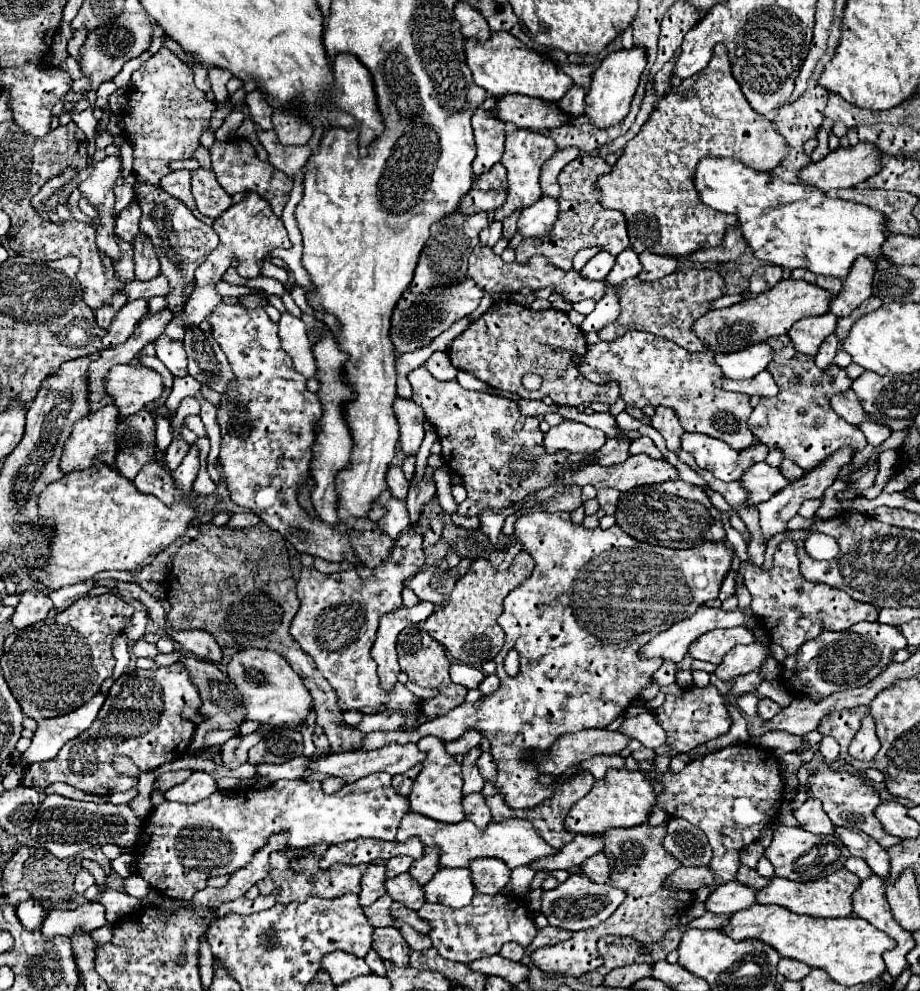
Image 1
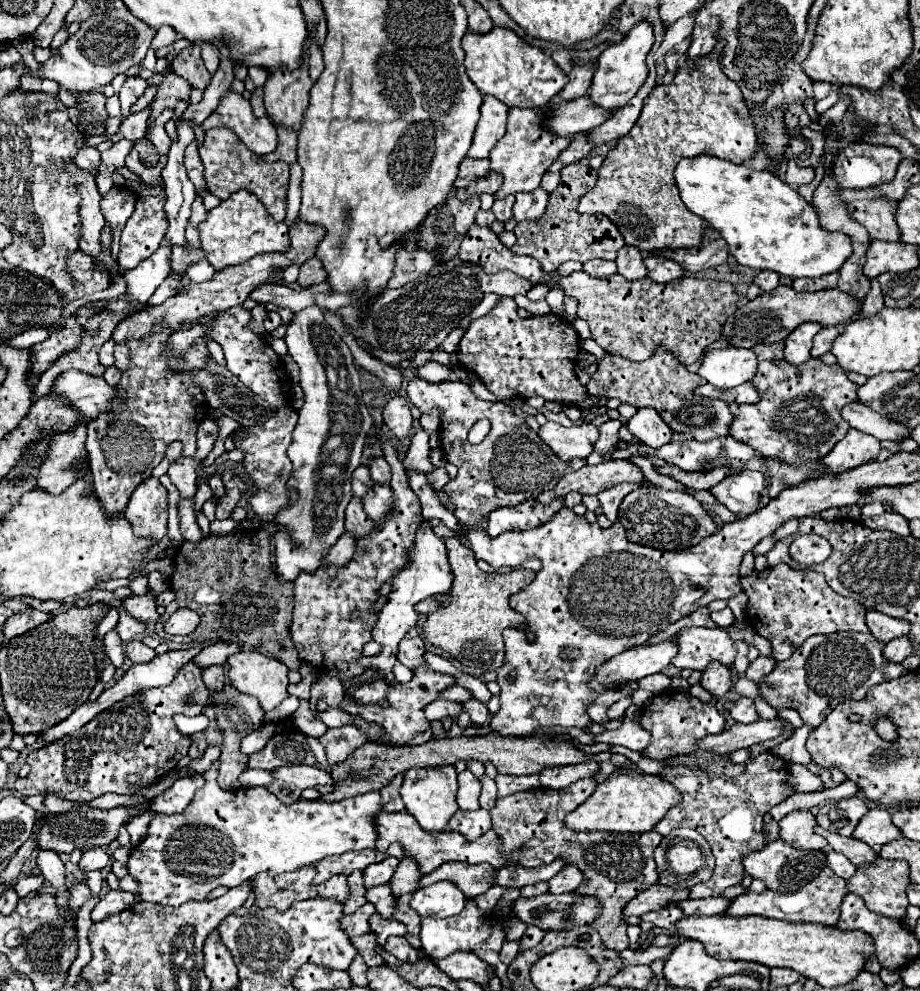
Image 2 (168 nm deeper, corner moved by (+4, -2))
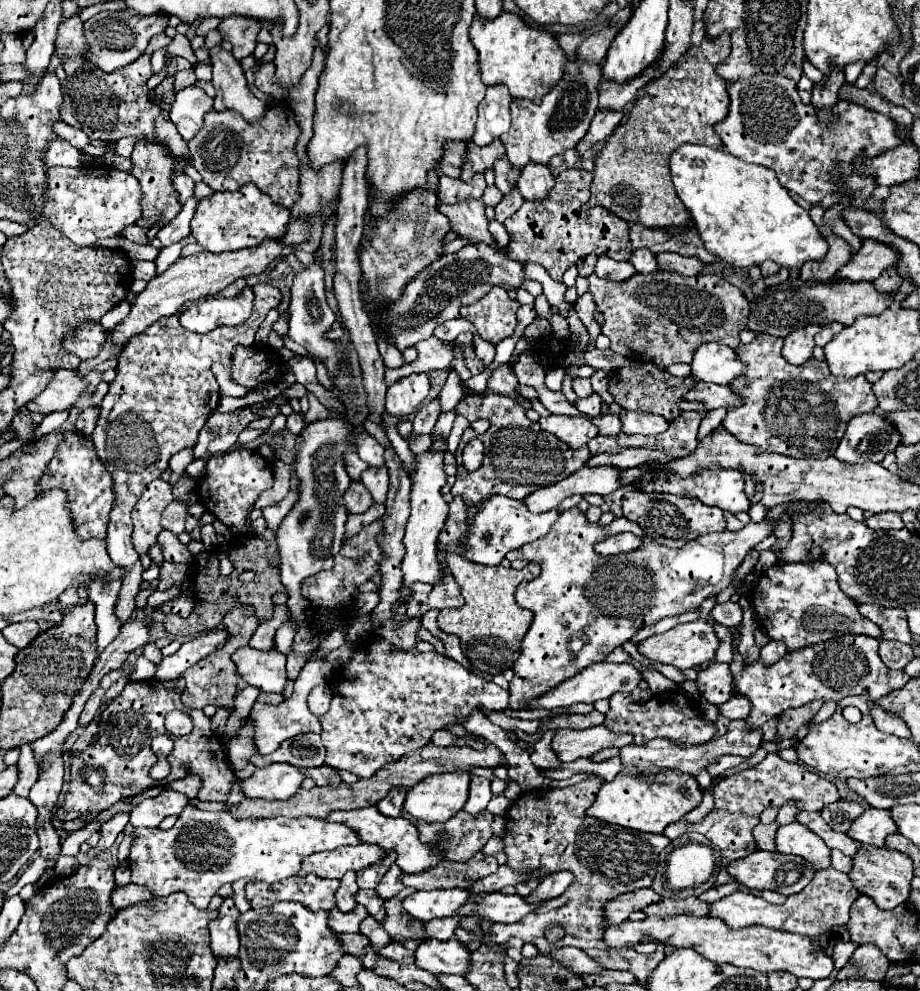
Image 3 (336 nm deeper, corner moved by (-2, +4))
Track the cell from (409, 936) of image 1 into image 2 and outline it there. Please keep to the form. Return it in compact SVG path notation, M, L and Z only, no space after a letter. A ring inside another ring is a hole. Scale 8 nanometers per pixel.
M392 936L390 940L386 940L384 944L384 950L394 954L398 960L404 960L404 962L416 962L420 958L420 950L416 950L414 946L408 944L406 938L398 938L398 936Z

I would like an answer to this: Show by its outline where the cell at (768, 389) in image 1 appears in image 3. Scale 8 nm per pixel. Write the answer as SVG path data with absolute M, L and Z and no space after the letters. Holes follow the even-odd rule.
M696 382L684 394L684 398L702 402L706 410L714 410L714 408L720 408L720 406L734 408L734 406L742 404L742 398L732 394L732 390L728 386L716 386L716 384L706 384L706 382Z

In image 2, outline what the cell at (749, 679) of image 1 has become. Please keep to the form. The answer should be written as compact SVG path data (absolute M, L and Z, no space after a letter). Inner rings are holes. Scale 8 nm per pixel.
M758 656L754 662L750 662L748 670L746 670L746 678L754 680L756 684L760 684L774 668L776 660L774 658L766 658L766 656Z

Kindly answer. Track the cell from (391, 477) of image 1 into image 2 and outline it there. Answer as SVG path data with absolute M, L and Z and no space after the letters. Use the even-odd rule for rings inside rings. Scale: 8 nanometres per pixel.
M374 458L370 462L370 474L372 474L372 480L374 482L390 486L390 466L386 464L384 458Z

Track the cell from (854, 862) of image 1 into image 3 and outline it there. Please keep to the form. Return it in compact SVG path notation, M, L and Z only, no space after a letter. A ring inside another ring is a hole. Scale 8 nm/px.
M832 850L830 856L832 856L832 868L836 868L838 872L850 872L852 870L852 858L842 854L840 850Z

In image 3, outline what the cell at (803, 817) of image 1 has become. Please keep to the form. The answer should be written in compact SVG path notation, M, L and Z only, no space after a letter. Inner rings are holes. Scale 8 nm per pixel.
M792 822L786 826L780 826L776 832L776 852L780 854L794 854L804 858L812 864L814 872L824 870L830 866L830 848L820 842L812 830L806 826Z

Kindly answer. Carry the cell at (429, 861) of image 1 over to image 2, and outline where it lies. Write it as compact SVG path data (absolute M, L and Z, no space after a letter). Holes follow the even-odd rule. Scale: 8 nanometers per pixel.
M410 856L404 858L398 864L398 868L390 880L394 896L404 896L404 894L416 892L420 878L422 878L422 874L418 872L418 864L414 864L414 860L410 860Z

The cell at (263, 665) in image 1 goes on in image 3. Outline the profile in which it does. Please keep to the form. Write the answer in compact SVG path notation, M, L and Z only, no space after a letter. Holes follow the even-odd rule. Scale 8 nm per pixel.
M242 646L232 654L232 662L246 684L256 686L262 692L284 692L288 682L284 654L276 650L260 652L250 646Z

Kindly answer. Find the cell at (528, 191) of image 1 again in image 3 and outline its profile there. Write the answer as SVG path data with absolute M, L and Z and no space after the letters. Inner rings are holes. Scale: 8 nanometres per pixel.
M578 58L566 62L564 78L542 98L542 104L528 100L514 100L512 126L500 136L506 146L506 156L514 166L526 166L528 162L548 164L548 160L572 146L576 146L590 128L590 122L598 110L598 84L602 80L600 64L584 64Z

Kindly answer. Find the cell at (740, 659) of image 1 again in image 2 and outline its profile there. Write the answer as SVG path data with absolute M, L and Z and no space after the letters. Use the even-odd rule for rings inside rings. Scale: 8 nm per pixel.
M710 662L700 678L700 684L712 696L724 696L732 686L732 668L726 668L724 664L718 662Z

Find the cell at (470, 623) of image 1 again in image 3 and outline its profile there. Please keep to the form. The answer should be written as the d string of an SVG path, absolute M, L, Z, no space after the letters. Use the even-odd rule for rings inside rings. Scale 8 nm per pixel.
M456 496L448 506L450 506L448 520L444 524L444 530L440 532L438 542L442 548L448 550L448 568L458 588L462 588L462 596L466 602L458 610L442 610L438 614L438 626L440 630L456 634L460 638L462 652L468 656L470 664L476 670L496 676L514 666L514 662L520 656L520 642L532 622L532 612L516 604L514 590L518 588L520 582L534 580L540 574L540 566L526 564L522 570L514 570L502 566L482 566L464 560L460 556L460 538L464 538L468 528L466 504L460 496Z

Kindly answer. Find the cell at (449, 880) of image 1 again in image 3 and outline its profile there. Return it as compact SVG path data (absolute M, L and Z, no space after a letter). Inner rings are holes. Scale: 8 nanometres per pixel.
M460 888L452 890L420 890L404 898L402 908L416 920L428 922L432 918L452 916L464 902L468 900L468 892Z

